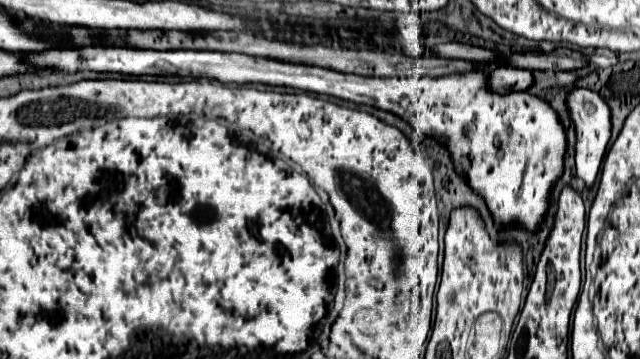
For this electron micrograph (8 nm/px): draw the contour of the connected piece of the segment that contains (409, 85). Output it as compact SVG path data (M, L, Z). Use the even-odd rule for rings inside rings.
M83 47L47 49L45 53L21 53L33 65L57 65L59 73L95 71L123 75L177 75L207 77L221 83L263 83L295 87L313 93L333 95L345 101L373 105L391 111L413 123L419 135L447 137L451 157L467 161L467 181L485 199L495 221L521 223L535 231L549 207L549 189L563 171L565 131L551 105L525 91L497 95L485 85L487 75L471 71L467 75L445 77L363 77L347 75L327 67L287 63L269 57L221 51L153 51L131 47Z

